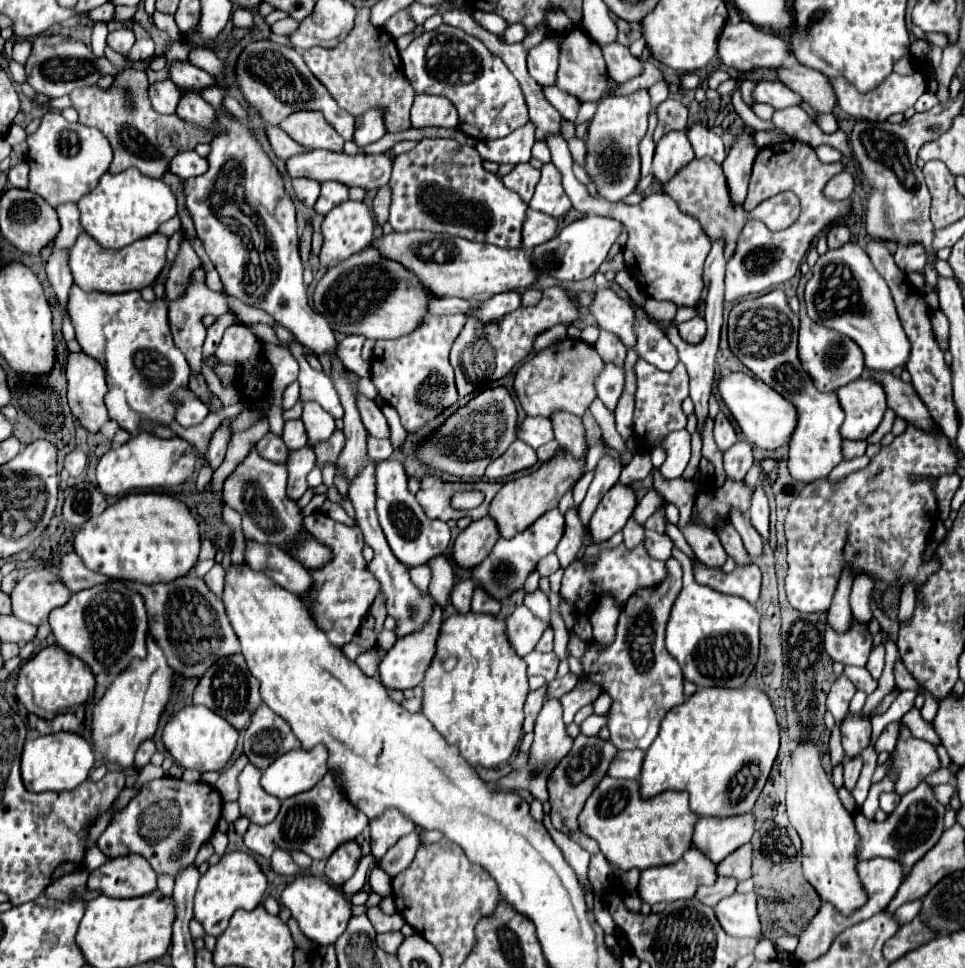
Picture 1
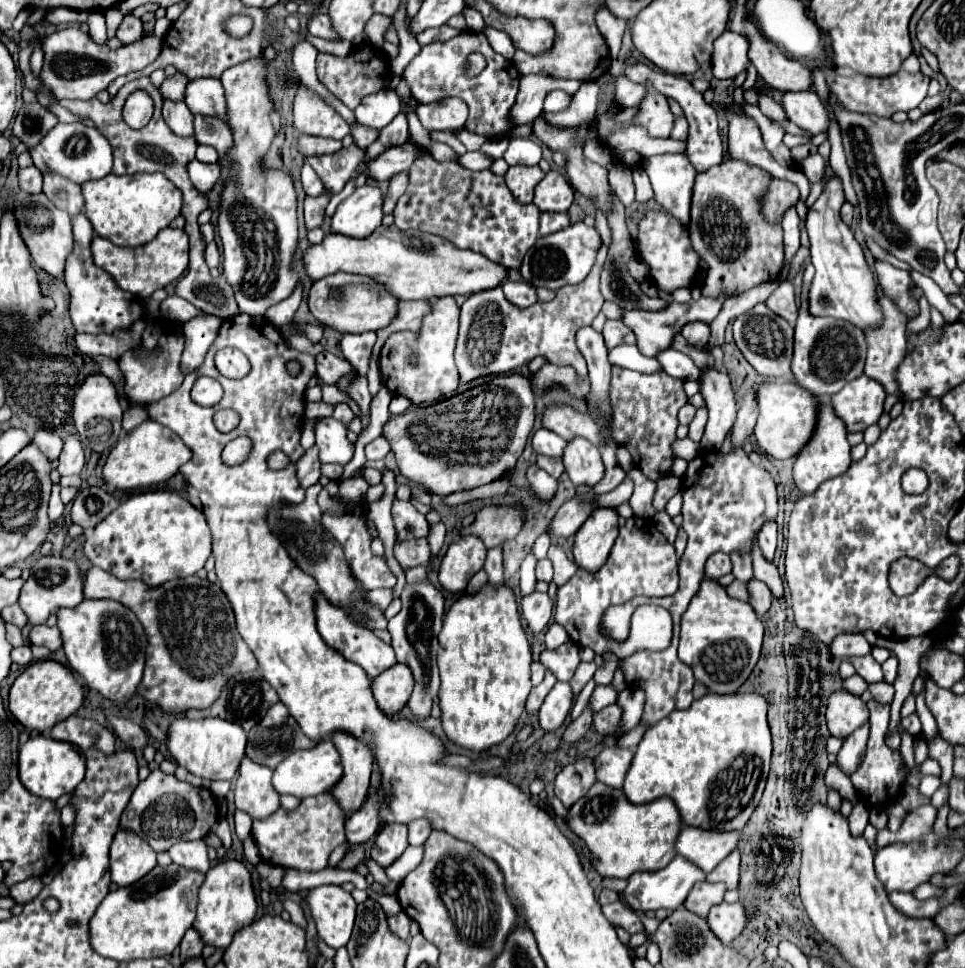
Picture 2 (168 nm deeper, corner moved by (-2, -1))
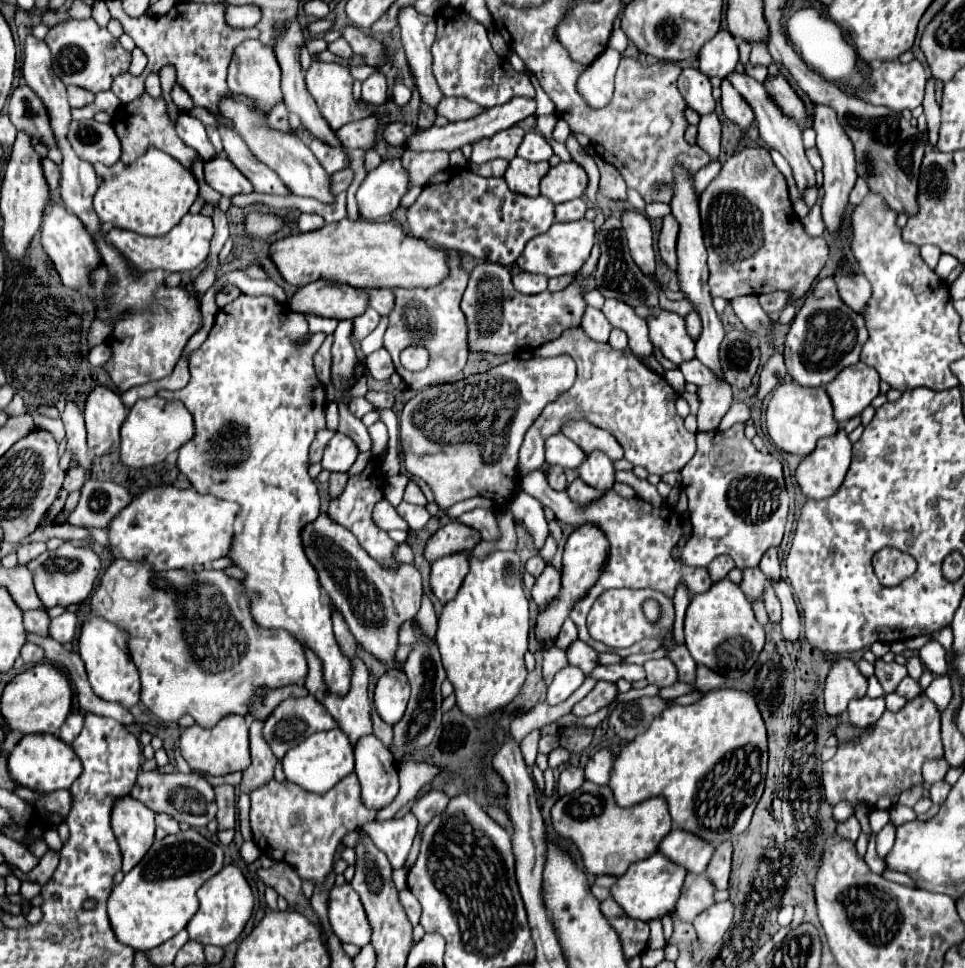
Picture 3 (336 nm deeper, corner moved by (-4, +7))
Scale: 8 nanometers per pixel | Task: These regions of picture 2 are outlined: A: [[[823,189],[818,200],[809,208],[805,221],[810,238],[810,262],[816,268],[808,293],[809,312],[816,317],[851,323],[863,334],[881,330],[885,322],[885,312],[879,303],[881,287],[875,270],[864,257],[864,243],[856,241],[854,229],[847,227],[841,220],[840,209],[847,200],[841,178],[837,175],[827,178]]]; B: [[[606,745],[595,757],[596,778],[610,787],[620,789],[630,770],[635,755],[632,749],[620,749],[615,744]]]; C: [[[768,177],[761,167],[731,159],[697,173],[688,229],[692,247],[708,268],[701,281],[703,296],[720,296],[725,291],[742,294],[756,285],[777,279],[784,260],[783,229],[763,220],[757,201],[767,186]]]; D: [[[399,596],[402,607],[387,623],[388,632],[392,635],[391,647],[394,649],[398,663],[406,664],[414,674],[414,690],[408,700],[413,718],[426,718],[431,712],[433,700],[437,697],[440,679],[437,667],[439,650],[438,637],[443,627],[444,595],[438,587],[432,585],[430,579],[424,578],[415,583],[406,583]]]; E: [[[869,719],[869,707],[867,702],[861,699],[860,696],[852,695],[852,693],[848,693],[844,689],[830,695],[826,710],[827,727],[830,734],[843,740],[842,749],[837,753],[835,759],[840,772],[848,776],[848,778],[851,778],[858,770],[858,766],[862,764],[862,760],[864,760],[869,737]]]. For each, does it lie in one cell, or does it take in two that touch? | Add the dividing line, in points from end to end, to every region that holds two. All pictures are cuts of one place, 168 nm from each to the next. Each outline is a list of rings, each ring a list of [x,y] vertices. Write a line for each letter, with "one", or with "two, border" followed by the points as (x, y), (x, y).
A: one
B: one
C: one
D: one
E: two, border (868, 724), (856, 729), (843, 740)

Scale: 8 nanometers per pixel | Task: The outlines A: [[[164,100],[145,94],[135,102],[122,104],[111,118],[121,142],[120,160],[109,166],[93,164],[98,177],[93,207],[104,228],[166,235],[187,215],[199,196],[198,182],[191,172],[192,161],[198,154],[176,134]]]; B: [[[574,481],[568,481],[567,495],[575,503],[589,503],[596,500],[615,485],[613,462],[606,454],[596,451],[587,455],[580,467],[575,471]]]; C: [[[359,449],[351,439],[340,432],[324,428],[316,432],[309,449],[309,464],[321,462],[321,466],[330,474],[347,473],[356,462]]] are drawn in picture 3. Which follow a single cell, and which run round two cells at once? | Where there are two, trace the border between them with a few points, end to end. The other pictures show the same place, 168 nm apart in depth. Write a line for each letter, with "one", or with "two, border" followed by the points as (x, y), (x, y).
A: two, border (120, 160), (127, 163), (131, 162), (150, 146), (153, 146), (167, 152), (190, 170)
B: two, border (576, 476), (578, 475), (590, 486), (604, 492)
C: two, border (335, 432), (323, 448), (321, 462)

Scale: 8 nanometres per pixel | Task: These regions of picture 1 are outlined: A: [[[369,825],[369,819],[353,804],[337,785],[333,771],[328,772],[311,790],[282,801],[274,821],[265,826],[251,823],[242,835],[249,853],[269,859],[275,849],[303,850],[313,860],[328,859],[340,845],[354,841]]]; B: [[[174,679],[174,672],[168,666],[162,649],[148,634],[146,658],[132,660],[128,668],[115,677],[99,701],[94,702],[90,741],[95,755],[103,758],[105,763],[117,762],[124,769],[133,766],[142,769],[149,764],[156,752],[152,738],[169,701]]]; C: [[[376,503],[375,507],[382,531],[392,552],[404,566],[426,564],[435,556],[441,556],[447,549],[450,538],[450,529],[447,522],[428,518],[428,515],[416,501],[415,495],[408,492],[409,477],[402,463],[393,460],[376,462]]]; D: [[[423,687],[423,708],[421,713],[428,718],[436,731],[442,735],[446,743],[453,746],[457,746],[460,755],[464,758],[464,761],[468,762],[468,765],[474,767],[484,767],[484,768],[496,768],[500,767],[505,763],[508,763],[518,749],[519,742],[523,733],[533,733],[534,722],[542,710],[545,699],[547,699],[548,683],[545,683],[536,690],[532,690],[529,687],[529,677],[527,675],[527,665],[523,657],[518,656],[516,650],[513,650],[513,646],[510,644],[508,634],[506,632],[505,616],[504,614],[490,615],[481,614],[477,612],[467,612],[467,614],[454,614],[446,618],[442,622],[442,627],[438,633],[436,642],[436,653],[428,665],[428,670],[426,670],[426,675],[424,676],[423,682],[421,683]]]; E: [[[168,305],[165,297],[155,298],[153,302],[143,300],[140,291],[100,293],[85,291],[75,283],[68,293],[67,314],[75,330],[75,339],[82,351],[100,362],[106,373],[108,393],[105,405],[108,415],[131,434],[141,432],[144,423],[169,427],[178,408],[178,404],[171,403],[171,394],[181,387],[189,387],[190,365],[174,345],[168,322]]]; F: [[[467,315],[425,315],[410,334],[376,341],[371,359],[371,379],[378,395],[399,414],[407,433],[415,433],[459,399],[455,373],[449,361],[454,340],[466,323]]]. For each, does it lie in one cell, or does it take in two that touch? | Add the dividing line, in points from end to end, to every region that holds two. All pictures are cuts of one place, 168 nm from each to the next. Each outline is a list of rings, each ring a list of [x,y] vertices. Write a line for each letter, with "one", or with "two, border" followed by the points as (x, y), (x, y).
A: one
B: two, border (151, 739), (143, 740), (137, 746), (134, 752), (134, 765)
C: one
D: two, border (530, 688), (522, 707), (524, 714), (523, 732)
E: one
F: one

